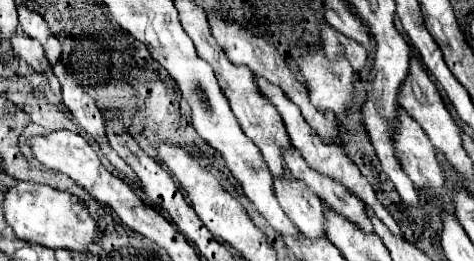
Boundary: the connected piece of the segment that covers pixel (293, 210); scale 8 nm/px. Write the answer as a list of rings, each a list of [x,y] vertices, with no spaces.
[[[293,177],[275,179],[275,195],[285,215],[309,239],[325,237],[325,215],[321,201]]]

